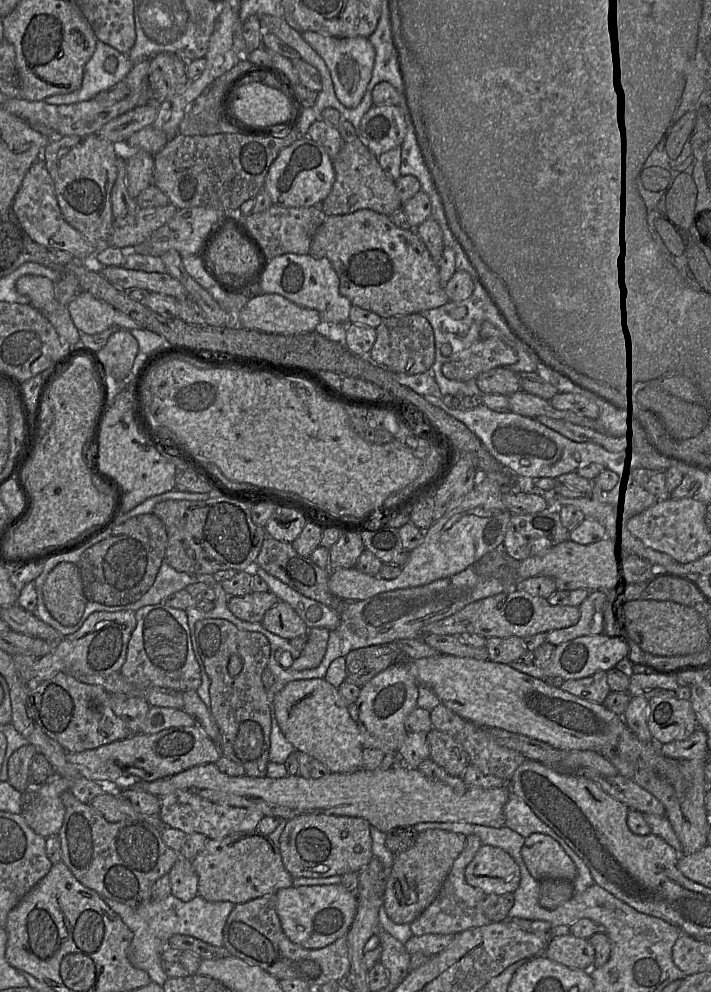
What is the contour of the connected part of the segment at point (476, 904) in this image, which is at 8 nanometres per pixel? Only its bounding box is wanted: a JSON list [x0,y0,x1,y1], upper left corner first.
[410,835,490,936]

